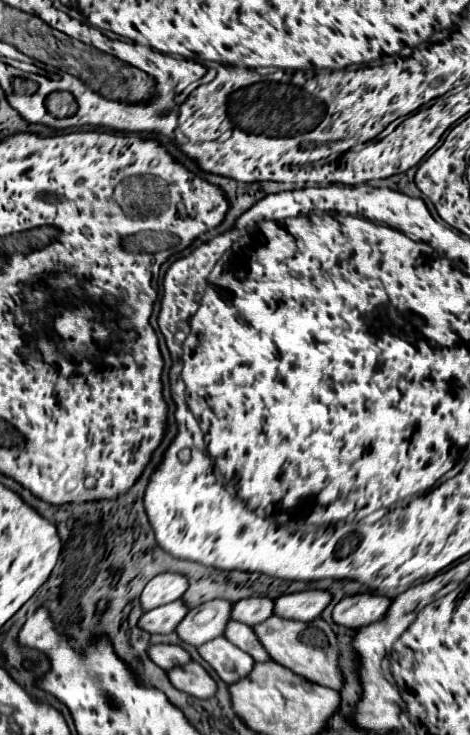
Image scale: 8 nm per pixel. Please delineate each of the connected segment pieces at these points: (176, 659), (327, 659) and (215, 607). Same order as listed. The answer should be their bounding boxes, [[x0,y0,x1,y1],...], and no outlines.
[[148,644,192,670],[254,616,344,690],[176,600,232,646]]

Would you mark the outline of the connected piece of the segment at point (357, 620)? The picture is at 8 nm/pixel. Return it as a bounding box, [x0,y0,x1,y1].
[332,594,392,628]

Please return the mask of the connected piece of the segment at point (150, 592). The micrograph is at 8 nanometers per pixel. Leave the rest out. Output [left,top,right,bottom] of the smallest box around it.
[140,572,188,610]

